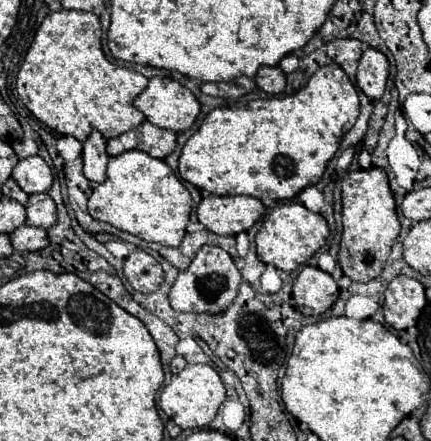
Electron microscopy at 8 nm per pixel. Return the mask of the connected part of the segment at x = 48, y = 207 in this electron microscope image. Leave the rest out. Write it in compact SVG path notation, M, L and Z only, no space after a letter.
M33 193L29 195L27 203L27 223L35 227L49 229L57 221L55 201L47 193Z

